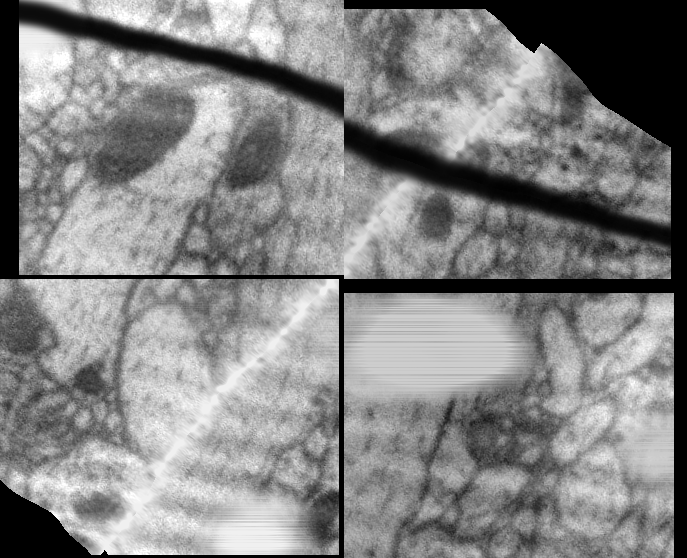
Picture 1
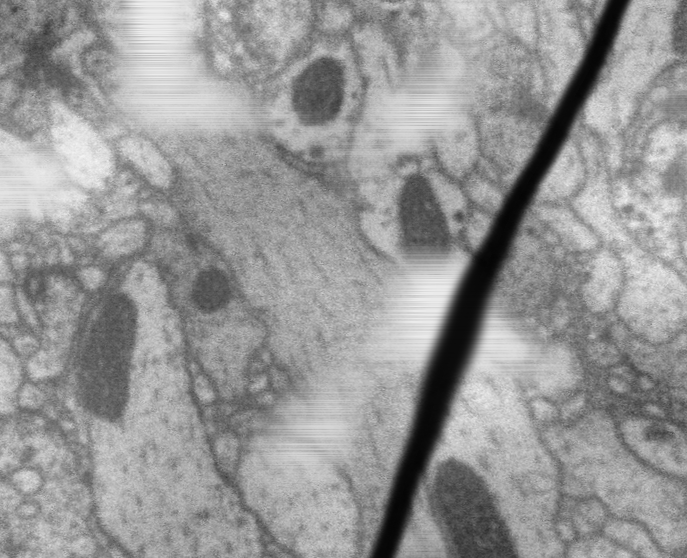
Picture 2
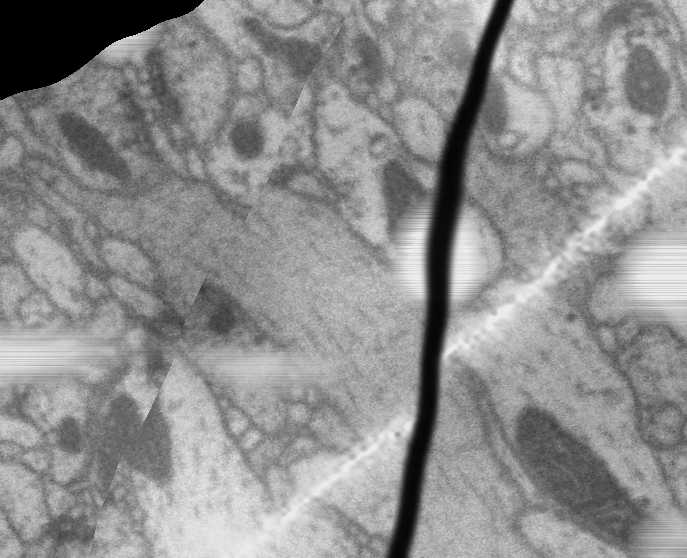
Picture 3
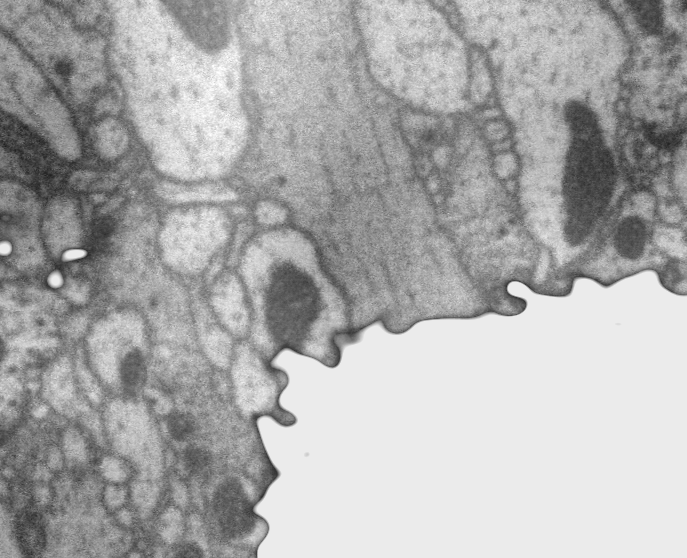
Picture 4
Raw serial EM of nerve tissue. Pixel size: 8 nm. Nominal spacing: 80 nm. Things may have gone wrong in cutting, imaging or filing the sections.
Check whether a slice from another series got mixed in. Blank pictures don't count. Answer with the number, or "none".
none

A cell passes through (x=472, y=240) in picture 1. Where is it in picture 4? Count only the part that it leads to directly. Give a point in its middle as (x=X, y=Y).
(x=227, y=298)

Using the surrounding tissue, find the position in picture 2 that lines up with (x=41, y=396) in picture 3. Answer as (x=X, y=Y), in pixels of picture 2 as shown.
(x=45, y=291)

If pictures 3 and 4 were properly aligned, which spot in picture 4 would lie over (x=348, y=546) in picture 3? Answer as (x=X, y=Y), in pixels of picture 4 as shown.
(x=461, y=12)

